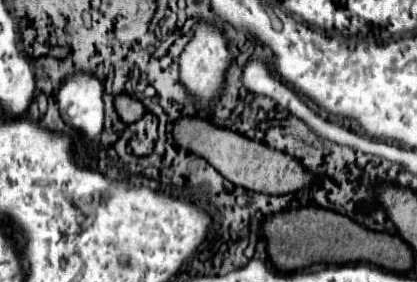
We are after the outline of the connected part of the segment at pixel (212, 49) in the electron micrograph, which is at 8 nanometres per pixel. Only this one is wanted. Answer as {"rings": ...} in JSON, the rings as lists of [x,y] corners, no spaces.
{"rings":[[[201,24],[197,28],[195,36],[185,46],[179,66],[181,66],[181,80],[187,86],[187,90],[195,96],[199,106],[209,110],[209,102],[219,96],[219,90],[223,84],[223,74],[227,72],[227,66],[229,66],[229,50],[227,50],[227,42],[225,42],[223,34],[217,32],[211,24]]]}

